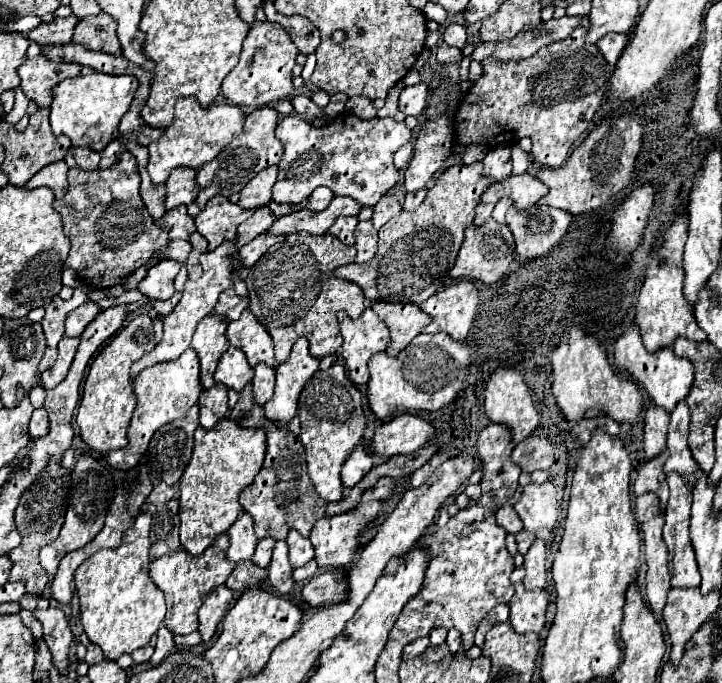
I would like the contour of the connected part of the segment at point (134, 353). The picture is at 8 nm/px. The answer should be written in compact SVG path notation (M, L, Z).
M138 315L118 335L114 335L110 343L96 355L88 371L84 395L76 413L76 423L80 427L82 439L94 451L106 453L112 449L124 449L128 445L126 431L136 409L136 395L130 383L130 365L150 353L154 345L156 339L152 333L152 319L148 315Z

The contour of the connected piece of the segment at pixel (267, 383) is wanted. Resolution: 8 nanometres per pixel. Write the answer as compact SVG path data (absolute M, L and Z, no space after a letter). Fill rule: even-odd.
M258 363L254 367L256 375L252 379L252 389L254 389L254 399L258 405L264 405L268 399L272 399L274 393L274 375L276 369L266 365L266 363Z

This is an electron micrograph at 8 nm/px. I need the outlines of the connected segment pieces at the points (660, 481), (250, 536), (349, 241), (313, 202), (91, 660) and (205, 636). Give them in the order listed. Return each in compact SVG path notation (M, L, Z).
M662 451L658 457L646 461L640 469L638 469L638 477L634 481L634 493L642 495L646 491L652 491L660 497L662 507L668 501L668 485L666 485L666 475L662 471L664 467L664 459L666 459L666 451Z
M242 513L236 523L228 529L228 535L230 535L230 549L228 549L228 561L232 563L240 563L240 561L246 561L246 559L252 559L254 555L254 549L258 545L258 537L254 533L254 527L252 527L252 517L248 513Z
M338 217L328 233L338 237L346 245L354 245L356 243L356 239L354 239L356 223L358 223L358 217Z
M318 187L308 199L308 209L310 211L324 211L332 199L334 199L334 193L330 193L330 189Z
M90 643L86 649L88 649L88 651L86 651L86 657L84 657L84 661L86 661L88 665L94 665L94 663L100 663L100 661L104 661L104 653L102 653L102 649L100 649L98 645Z
M222 585L222 587L214 589L208 595L208 599L204 601L204 605L198 609L198 619L200 619L198 631L200 631L204 643L208 643L214 637L218 623L224 619L224 615L230 609L232 597L234 597L234 593L226 585Z

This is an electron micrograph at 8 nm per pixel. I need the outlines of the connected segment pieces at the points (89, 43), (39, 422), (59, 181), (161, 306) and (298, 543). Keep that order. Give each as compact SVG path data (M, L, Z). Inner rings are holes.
M106 13L96 15L96 17L84 17L78 29L74 29L72 41L86 45L86 49L118 53L120 41L116 37L116 19Z
M36 409L30 421L30 437L38 439L38 437L44 437L48 431L50 431L50 421L48 421L46 409Z
M54 161L50 165L46 165L44 169L40 169L28 183L28 189L36 189L36 187L50 187L56 193L56 199L62 199L66 189L68 189L68 181L66 181L66 173L68 173L68 165L64 161Z
M174 293L170 299L166 299L166 301L154 301L154 309L160 313L160 315L170 315L172 313L172 309L176 307L176 303L180 301L180 293Z
M290 529L288 533L288 547L290 547L290 563L292 567L302 567L308 561L314 559L314 547L310 543L310 539L302 537L296 529Z

